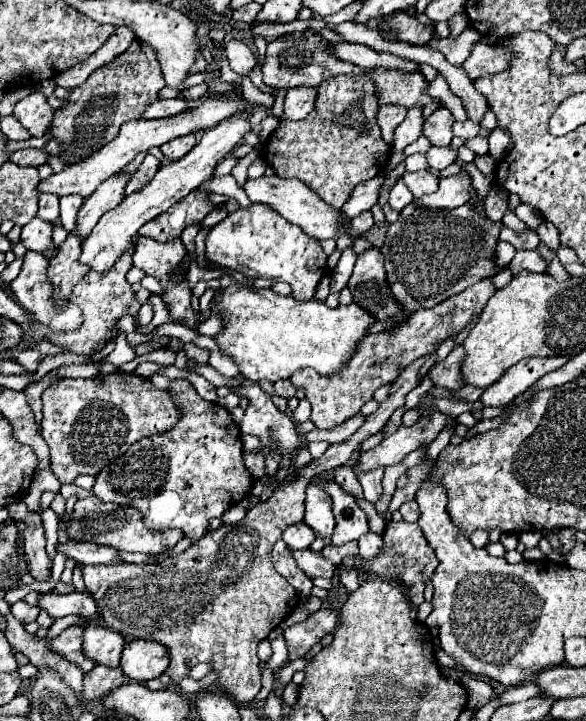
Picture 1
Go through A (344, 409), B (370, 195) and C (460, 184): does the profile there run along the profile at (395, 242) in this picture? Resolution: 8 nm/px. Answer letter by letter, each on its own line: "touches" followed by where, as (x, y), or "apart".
A: touches (451, 295)
B: apart
C: touches (440, 209)

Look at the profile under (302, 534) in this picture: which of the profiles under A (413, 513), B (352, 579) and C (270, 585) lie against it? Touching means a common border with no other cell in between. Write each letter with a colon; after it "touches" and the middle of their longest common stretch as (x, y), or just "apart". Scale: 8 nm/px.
A: apart
B: apart
C: touches (289, 525)

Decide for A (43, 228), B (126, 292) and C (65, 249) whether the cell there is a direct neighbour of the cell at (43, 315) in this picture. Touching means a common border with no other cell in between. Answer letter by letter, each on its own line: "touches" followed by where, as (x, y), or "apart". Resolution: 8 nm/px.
A: touches (39, 253)
B: touches (73, 330)
C: touches (53, 287)

